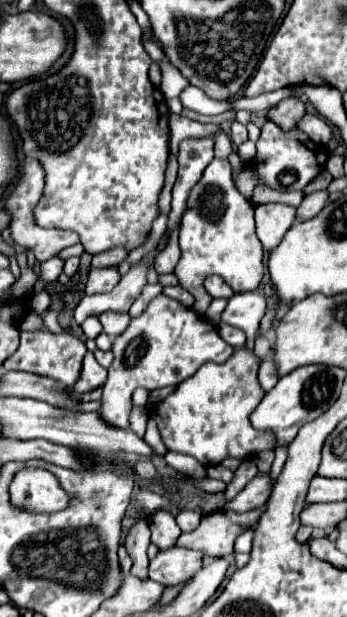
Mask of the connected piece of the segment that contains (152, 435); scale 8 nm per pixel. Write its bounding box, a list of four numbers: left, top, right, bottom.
[144,418,168,456]

